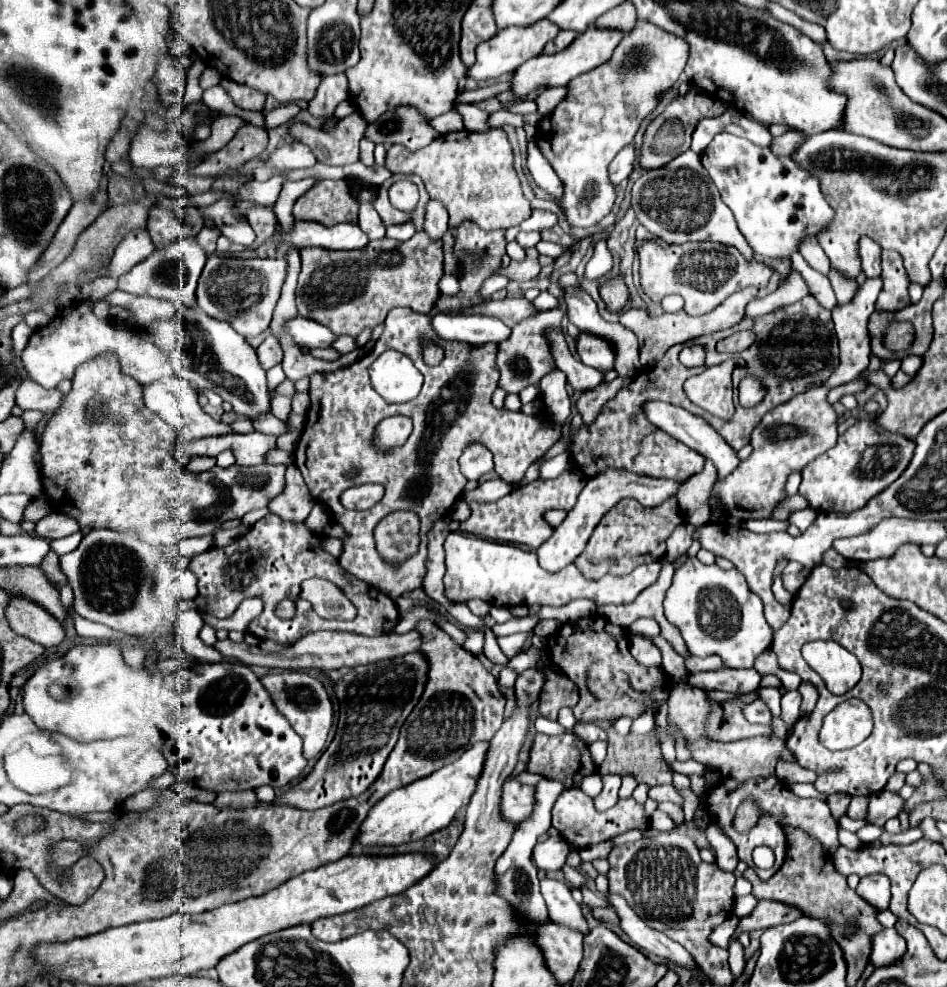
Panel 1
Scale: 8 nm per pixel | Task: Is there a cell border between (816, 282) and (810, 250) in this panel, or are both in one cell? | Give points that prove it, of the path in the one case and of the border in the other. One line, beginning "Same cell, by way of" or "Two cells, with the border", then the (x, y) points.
Two cells, with the border (799, 252), (804, 257), (804, 260), (806, 260), (806, 262), (812, 268), (814, 268), (814, 270), (817, 270), (822, 274), (828, 275)

